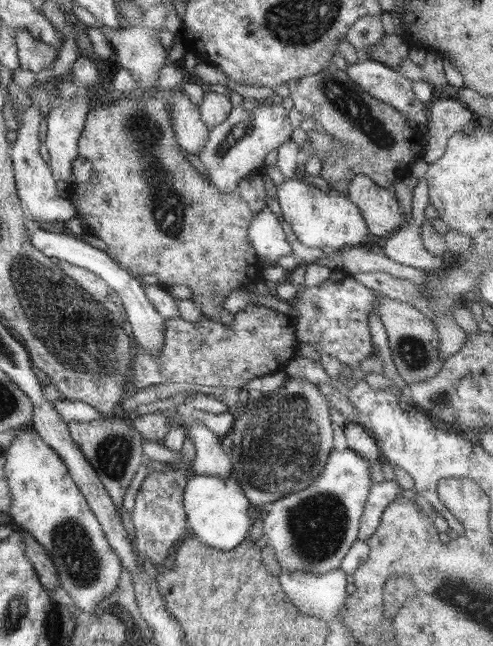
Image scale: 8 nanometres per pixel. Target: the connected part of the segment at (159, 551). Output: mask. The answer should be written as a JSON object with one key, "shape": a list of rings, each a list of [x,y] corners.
{"shape":[[[181,464],[171,471],[153,471],[142,481],[136,493],[132,522],[136,548],[142,558],[150,558],[152,564],[161,564],[179,546],[182,538],[186,536],[187,522],[183,504],[184,489],[187,484],[185,467]]]}

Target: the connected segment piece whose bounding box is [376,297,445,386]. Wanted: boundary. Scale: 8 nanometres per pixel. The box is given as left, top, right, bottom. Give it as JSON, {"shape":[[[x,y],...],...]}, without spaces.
{"shape":[[[382,297],[378,302],[376,312],[387,331],[394,368],[402,375],[402,379],[410,386],[412,382],[426,381],[438,374],[445,360],[440,357],[439,333],[433,320],[425,317],[414,306],[392,298]]]}

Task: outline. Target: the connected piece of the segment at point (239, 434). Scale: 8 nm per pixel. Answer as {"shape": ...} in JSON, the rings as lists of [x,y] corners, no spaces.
{"shape":[[[288,374],[282,386],[262,402],[262,406],[250,406],[250,410],[242,410],[232,425],[232,466],[236,480],[242,484],[242,490],[252,505],[273,503],[286,495],[304,490],[322,474],[326,466],[326,458],[334,449],[334,431],[330,415],[330,404],[317,385],[306,378]]]}

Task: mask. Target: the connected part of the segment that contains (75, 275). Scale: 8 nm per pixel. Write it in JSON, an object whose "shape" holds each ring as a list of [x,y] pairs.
{"shape":[[[60,260],[58,266],[104,309],[114,314],[123,311],[120,296],[100,276],[65,260]]]}

